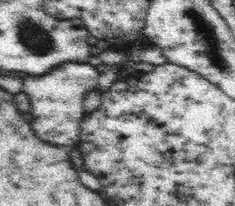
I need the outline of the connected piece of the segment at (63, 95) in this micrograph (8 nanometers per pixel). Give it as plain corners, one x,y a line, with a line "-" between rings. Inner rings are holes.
61,63
51,67
45,71
43,75
28,75
23,79
23,91
28,95
31,102
31,115
33,115
33,131
39,135
39,139
45,139
47,143
58,144
59,147
72,148
77,145
80,140
81,120
85,116
83,108
83,99
89,91
93,91
97,87
97,79
99,79
99,71
95,66
88,63

